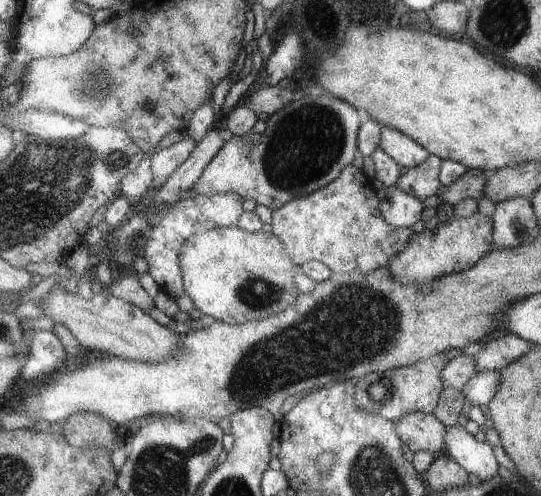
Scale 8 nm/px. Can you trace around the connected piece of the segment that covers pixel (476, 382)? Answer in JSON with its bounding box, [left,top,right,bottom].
[460,370,499,409]

